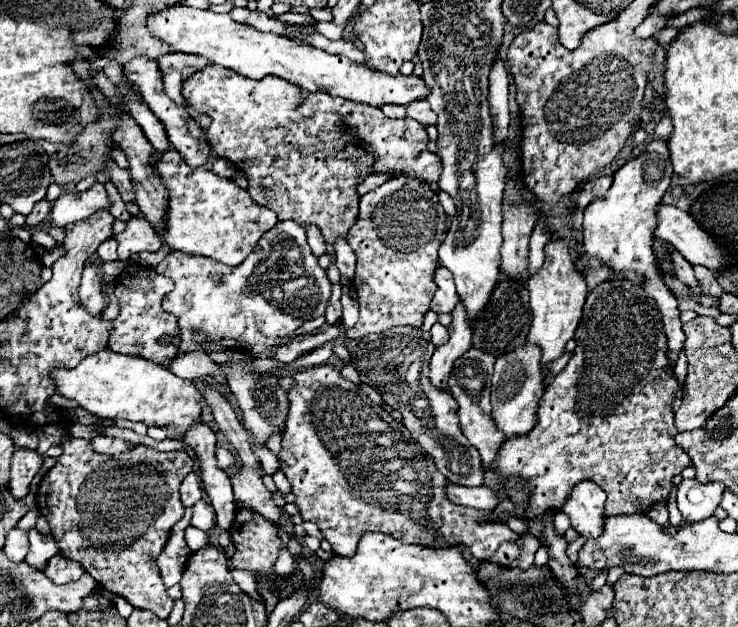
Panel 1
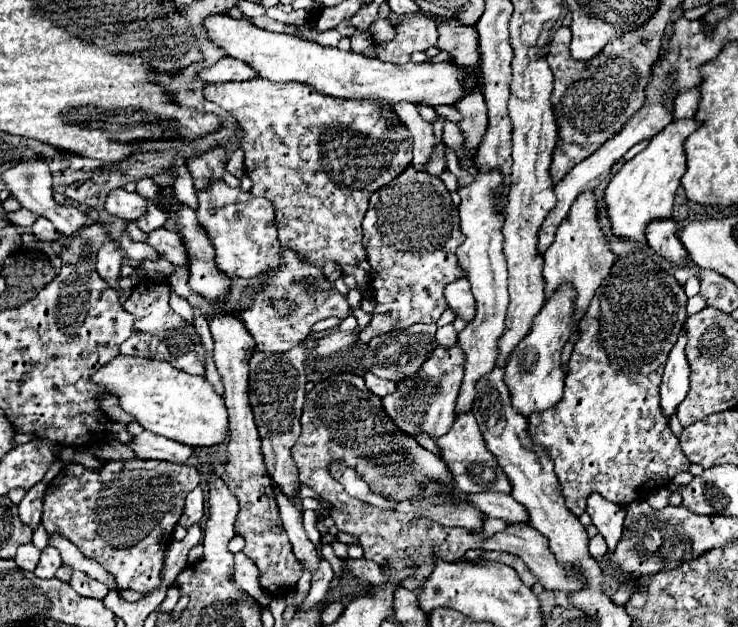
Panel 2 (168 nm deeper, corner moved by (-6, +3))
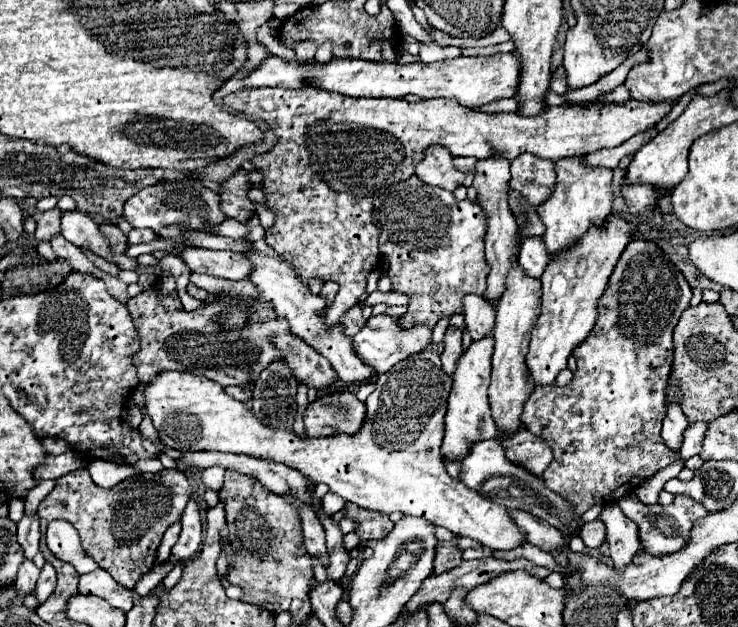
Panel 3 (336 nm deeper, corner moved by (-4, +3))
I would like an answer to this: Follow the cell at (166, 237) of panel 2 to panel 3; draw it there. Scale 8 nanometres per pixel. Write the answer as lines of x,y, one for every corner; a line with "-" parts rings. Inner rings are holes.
183,248
181,258
193,272
213,274
229,280
247,280
253,272
253,264
245,254
237,252
217,252
207,248

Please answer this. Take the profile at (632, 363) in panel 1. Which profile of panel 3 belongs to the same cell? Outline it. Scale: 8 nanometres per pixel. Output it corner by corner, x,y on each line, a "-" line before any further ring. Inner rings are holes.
633,238
621,260
617,262
617,268
613,270
611,278
609,278
609,288
605,292
605,298
599,300
599,318
597,318
597,324
593,326
593,330
589,332
589,336
577,344
573,348
573,356
577,360
577,370
573,374
573,380
567,384
567,386
537,386
535,392
531,394
531,398
525,402
525,410
523,410
523,426
533,432
535,436
543,438
549,448
553,450
553,460
551,460
551,466
545,468
543,472
543,478
545,478
545,486
555,490
557,494
565,496
567,500
571,500
579,512
579,516
589,510
593,504
615,504
619,498
631,494
635,488
639,488
647,478
651,478
655,472
659,472
661,468
669,466
671,462
677,462
679,460
679,454
669,450
665,446
665,442
661,440
661,422
665,418
665,382
669,380
669,372
671,372
671,362
673,362
673,330
677,326
677,320
681,316
681,312
689,306
689,300
691,300
691,288
685,280
685,276
681,274
681,270
663,254
663,250
653,242
653,240
645,240
645,238

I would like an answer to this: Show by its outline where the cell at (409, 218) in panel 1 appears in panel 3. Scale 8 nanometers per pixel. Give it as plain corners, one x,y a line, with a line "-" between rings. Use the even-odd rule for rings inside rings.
417,176
395,184
375,200
373,222
381,228
379,250
389,260
389,278
395,292
409,296
409,312
401,318
401,324
429,324
433,328
441,318
451,318
463,314
463,296
483,294
485,280
489,274
489,264
485,260
485,232
487,216
477,202
461,200
457,204
455,196
437,186
423,184

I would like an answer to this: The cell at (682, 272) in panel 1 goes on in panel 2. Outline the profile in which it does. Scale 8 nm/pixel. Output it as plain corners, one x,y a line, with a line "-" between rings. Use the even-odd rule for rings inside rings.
655,220
651,228
647,228
647,244
673,266
687,266
687,250
677,238
675,220

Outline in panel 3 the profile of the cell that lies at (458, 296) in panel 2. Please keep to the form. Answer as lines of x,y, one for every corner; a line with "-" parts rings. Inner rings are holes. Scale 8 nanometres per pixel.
469,294
463,300
465,306
465,324
473,340
481,340
485,336
493,336
495,328
495,310
493,306
477,294

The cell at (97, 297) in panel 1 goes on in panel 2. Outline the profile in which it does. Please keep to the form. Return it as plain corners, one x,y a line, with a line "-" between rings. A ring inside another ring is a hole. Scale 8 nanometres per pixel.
107,240
107,244
103,244
103,248
97,254
97,272
107,284
119,280
121,260
123,260
123,254
121,254
121,248
117,246
117,242

